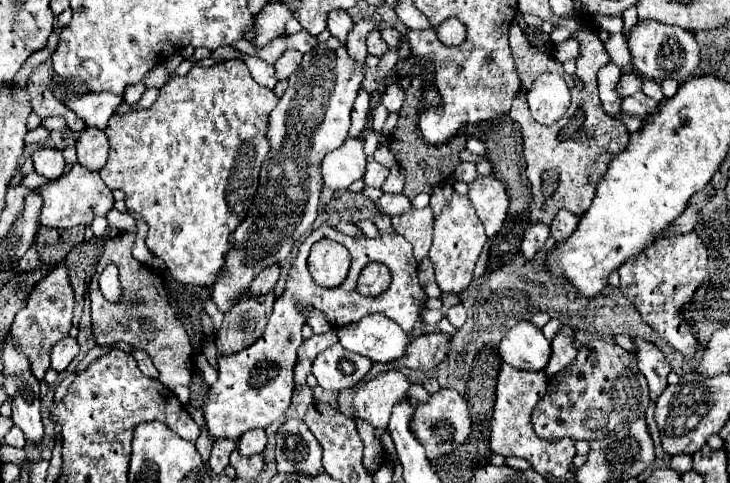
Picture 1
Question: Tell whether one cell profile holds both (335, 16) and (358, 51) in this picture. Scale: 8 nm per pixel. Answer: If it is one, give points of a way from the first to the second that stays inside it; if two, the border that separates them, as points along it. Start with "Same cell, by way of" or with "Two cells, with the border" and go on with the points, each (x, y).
Two cells, with the border (346, 43), (348, 34), (350, 33), (350, 30), (353, 28), (355, 21)

